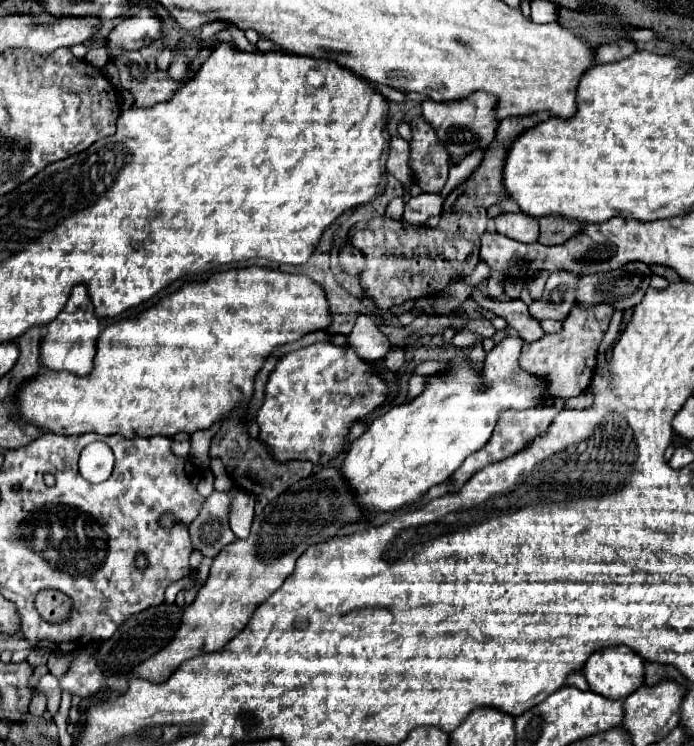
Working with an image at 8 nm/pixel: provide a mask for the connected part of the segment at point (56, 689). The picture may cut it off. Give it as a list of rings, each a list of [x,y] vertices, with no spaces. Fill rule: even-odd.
[[[45,675],[45,685],[39,683],[37,689],[43,691],[43,693],[47,695],[47,707],[49,707],[49,713],[51,713],[51,715],[57,715],[59,703],[61,703],[61,685],[59,685],[59,679],[53,677],[53,675]]]

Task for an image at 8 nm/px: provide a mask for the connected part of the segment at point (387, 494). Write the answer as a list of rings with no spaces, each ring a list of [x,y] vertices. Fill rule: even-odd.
[[[505,337],[497,347],[493,347],[487,353],[483,373],[475,373],[469,367],[467,355],[459,351],[457,357],[449,361],[449,369],[445,373],[427,379],[425,391],[419,397],[389,409],[385,415],[375,419],[359,439],[351,443],[339,471],[341,475],[345,475],[349,487],[357,491],[357,499],[361,507],[365,507],[365,511],[369,511],[373,519],[379,513],[391,513],[401,507],[417,503],[433,485],[439,485],[449,475],[453,475],[467,455],[481,449],[489,441],[493,427],[497,423],[497,413],[509,409],[517,409],[517,411],[531,409],[541,403],[545,395],[545,383],[543,379],[519,369],[521,345],[523,341],[519,337]]]

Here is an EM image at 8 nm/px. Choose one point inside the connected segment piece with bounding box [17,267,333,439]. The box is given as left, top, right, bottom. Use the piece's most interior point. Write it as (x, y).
(186, 363)

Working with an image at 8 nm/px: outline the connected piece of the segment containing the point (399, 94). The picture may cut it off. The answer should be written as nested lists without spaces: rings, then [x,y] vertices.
[[[375,85],[375,89],[377,89],[381,95],[385,95],[389,101],[401,103],[401,101],[405,99],[405,93],[403,93],[403,91],[397,91],[397,89],[393,89],[393,87],[381,87],[381,85]]]

